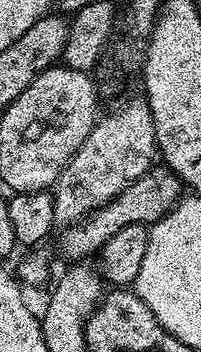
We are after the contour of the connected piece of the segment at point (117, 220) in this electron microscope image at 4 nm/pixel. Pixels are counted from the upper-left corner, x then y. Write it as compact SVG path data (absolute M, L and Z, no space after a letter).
M167 166L153 167L151 172L147 172L142 178L138 178L122 194L118 194L106 206L102 206L97 212L91 212L78 224L74 224L63 229L60 236L60 252L68 262L84 262L95 257L100 251L100 247L106 243L118 230L126 226L142 224L151 226L156 221L161 220L169 210L182 199L182 181L172 173L172 169Z

